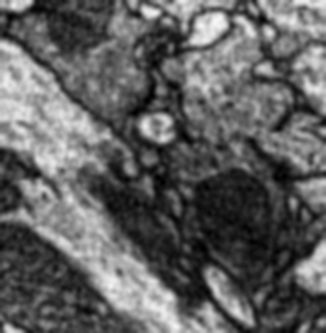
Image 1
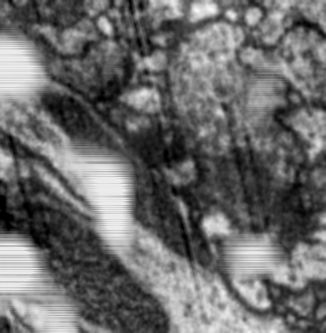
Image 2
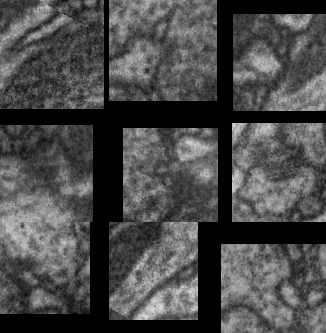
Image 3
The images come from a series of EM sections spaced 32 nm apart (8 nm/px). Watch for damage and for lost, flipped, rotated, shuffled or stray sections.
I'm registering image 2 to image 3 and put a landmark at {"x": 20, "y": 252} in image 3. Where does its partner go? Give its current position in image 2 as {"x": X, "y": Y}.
{"x": 177, "y": 14}

